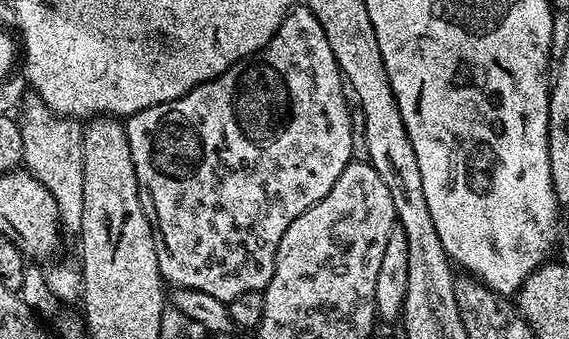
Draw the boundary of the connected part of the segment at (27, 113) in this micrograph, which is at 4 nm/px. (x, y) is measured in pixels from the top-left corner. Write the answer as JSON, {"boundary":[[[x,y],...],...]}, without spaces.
{"boundary":[[[34,93],[22,96],[17,111],[17,122],[21,129],[23,146],[22,166],[53,195],[62,230],[78,236],[83,230],[85,209],[85,157],[83,156],[83,129],[80,120],[60,117]]]}

